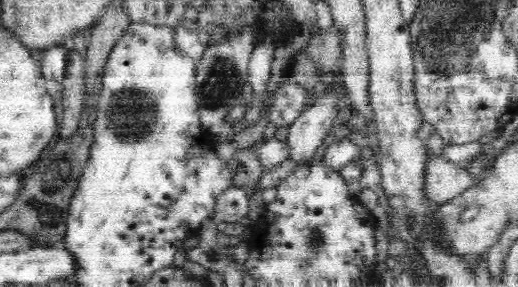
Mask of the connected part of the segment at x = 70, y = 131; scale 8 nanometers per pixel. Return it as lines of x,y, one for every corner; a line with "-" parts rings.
73,50
66,75
62,81
61,106
63,118
59,124
59,141
71,140
79,130
79,125
84,114
84,99
86,86
84,83
84,64
81,56

